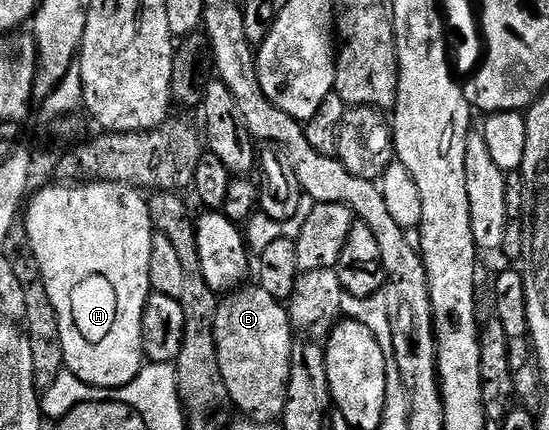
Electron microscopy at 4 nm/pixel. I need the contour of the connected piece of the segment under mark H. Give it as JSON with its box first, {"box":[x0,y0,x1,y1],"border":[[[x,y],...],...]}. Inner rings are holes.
{"box":[26,181,152,389],"border":[[[89,181],[87,183],[56,183],[54,185],[53,189],[44,189],[36,198],[33,196],[27,202],[26,217],[28,213],[28,245],[32,248],[29,249],[30,256],[38,259],[46,295],[50,295],[50,303],[54,303],[54,311],[58,315],[58,331],[62,335],[64,363],[68,371],[86,384],[94,385],[100,389],[121,389],[123,385],[135,379],[146,364],[143,345],[143,313],[146,287],[150,286],[147,229],[148,224],[152,222],[148,202],[141,190],[130,185],[120,185],[118,182]]]}

